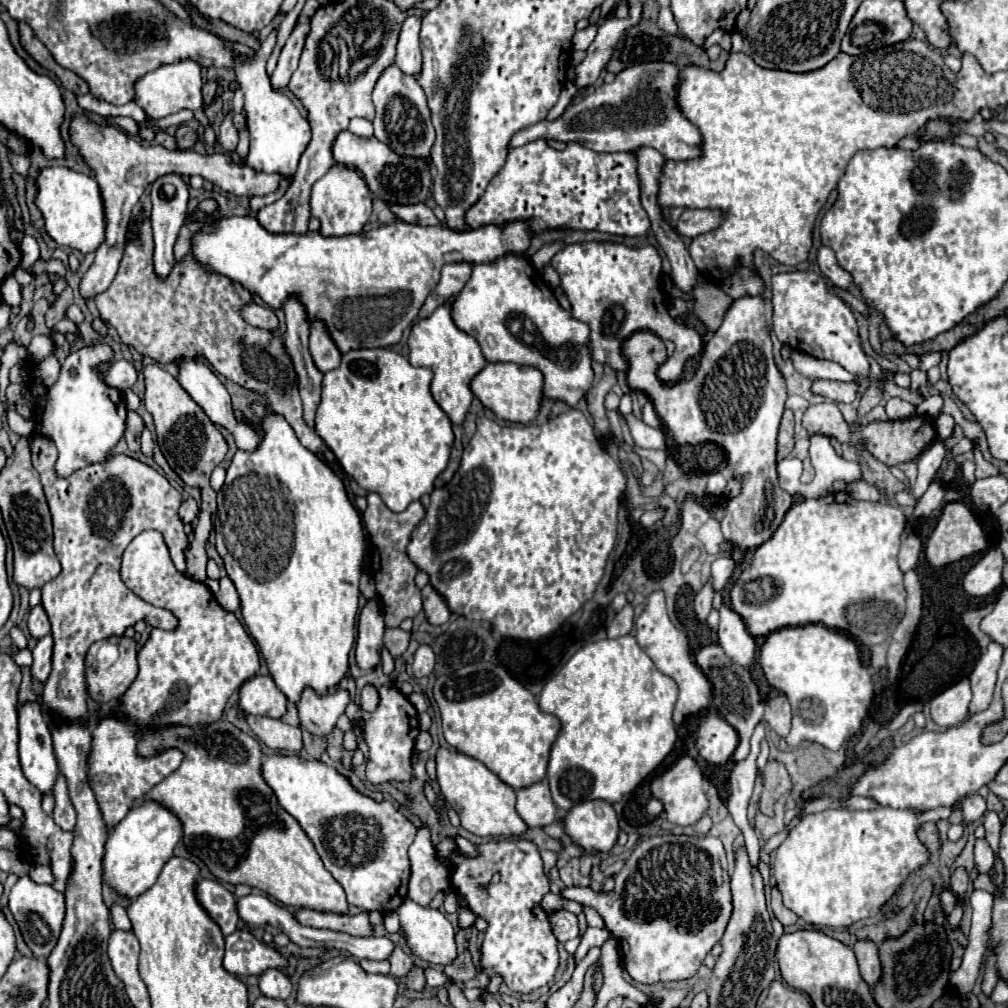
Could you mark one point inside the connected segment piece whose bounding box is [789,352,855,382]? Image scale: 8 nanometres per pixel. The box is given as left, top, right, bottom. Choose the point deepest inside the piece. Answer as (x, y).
(813, 368)

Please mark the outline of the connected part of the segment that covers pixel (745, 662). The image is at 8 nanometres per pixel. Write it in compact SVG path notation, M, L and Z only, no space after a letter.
M723 604L719 608L719 612L721 612L719 630L717 630L719 644L725 648L725 652L731 660L749 668L753 664L755 648L757 648L753 636L747 632L747 626L743 624L743 618L731 606Z

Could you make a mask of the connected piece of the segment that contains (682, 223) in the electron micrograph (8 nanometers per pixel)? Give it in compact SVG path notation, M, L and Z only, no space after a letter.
M687 208L679 222L677 232L687 238L695 238L703 232L711 232L719 226L719 220L723 220L723 212L715 212L709 208Z

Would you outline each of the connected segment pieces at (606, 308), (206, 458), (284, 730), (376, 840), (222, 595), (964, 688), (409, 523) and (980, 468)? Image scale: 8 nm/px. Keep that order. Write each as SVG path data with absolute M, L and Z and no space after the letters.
M583 242L567 244L553 256L551 266L561 278L561 286L571 302L571 314L591 330L589 348L593 360L613 368L615 372L625 372L627 360L621 354L621 344L633 332L649 330L659 338L673 340L675 352L659 366L657 376L663 382L675 382L683 374L685 362L701 354L703 340L693 328L677 324L669 316L669 298L659 288L661 262L663 260L655 246L627 248L611 242Z
M157 364L145 366L143 374L145 374L145 388L147 388L143 402L145 402L147 412L151 412L151 416L155 420L157 444L159 444L163 456L167 458L169 466L179 474L179 478L187 486L195 486L201 490L199 524L194 529L193 542L189 544L189 550L187 550L187 576L203 582L207 579L205 544L211 532L211 514L217 511L217 492L211 488L209 478L211 478L213 468L217 464L221 464L221 460L227 454L225 438L215 428L215 424L207 418L203 408L181 388L181 384L175 376L171 376L167 370L163 370Z
M249 716L247 722L257 738L273 750L299 752L303 748L303 736L297 726L289 726L267 716Z
M273 754L263 762L263 778L273 788L279 804L295 816L311 838L325 868L339 880L347 902L363 912L395 912L407 898L407 850L417 828L387 800L373 800L357 792L333 766L305 760L297 754Z
M221 578L219 582L221 582L221 588L219 588L219 592L215 594L219 606L221 606L223 610L227 610L227 612L235 612L235 610L241 606L241 600L239 600L239 594L237 594L233 582L231 582L229 578Z
M959 680L957 684L943 690L931 700L931 718L939 726L957 726L969 716L971 686L969 680Z
M367 492L365 498L367 498L367 510L363 512L363 524L369 534L373 554L375 554L375 586L377 586L377 594L383 602L385 626L397 628L405 618L415 618L423 610L421 590L415 584L415 574L419 572L419 568L407 556L407 544L411 540L411 532L423 520L425 508L417 500L417 502L411 502L405 512L395 514L383 504L383 500L375 492Z
M973 440L973 446L975 446L975 464L977 464L977 472L975 472L975 476L977 478L987 478L987 476L995 476L999 470L991 464L991 462L987 462L987 460L983 460L983 454L981 454L981 450L979 450L979 446L977 446L977 442Z

